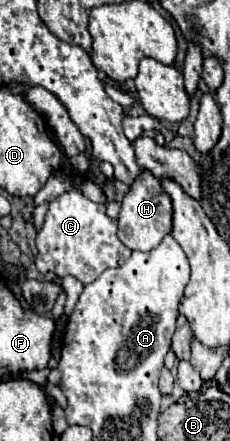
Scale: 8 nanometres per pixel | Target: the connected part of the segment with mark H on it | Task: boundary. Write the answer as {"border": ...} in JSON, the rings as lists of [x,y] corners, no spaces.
{"border":[[[143,169],[139,177],[135,177],[135,181],[129,185],[129,191],[121,201],[119,239],[133,251],[151,251],[161,243],[161,239],[167,233],[171,233],[171,225],[173,225],[171,197],[163,189],[161,181],[151,171]]]}

